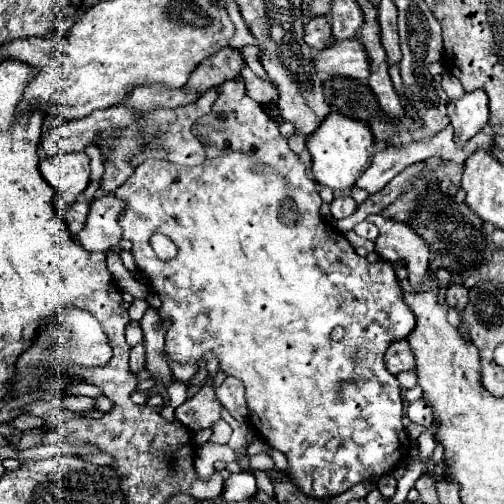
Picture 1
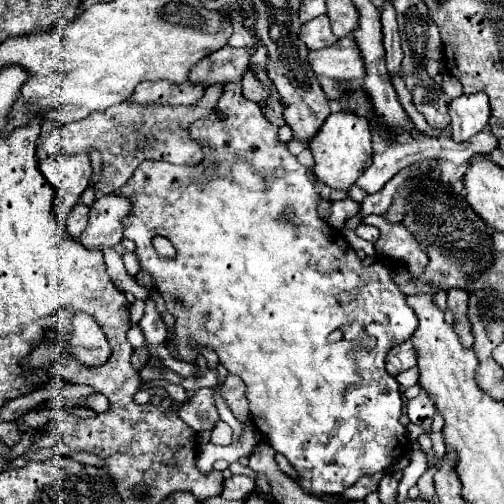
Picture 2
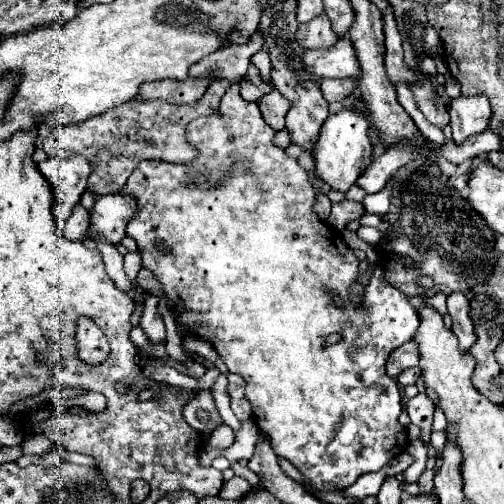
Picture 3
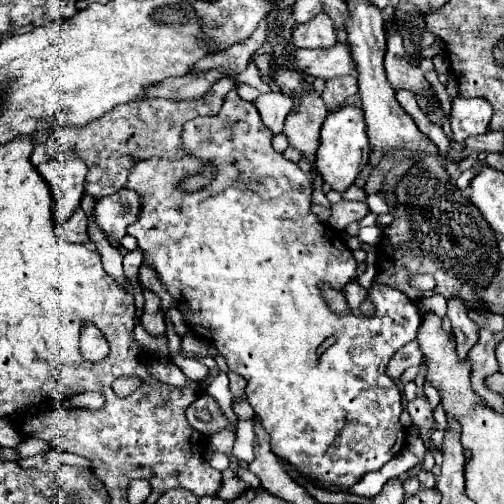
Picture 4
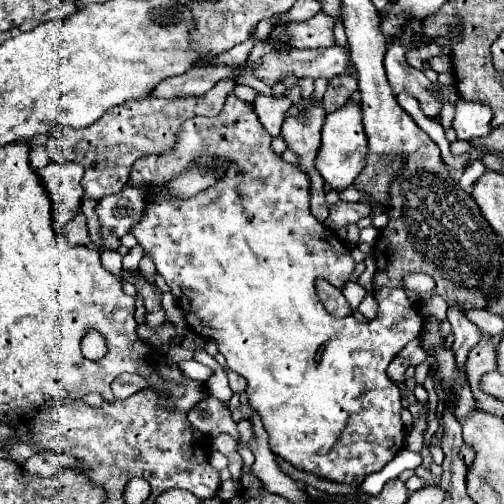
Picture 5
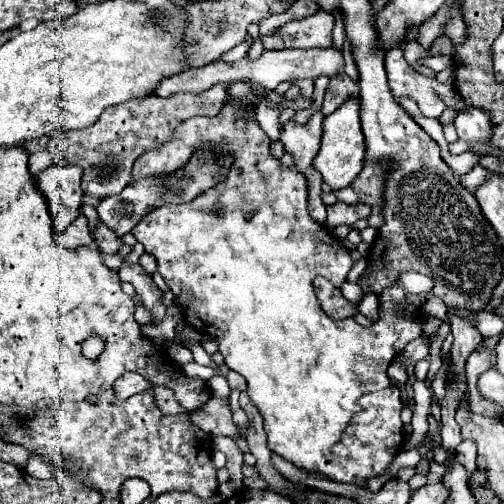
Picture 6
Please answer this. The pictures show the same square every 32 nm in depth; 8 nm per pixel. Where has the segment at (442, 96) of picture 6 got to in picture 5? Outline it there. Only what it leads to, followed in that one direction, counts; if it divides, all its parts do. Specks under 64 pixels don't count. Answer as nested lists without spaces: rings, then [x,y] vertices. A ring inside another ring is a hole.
[[[398,38],[392,40],[392,44],[388,44],[388,52],[384,58],[384,66],[386,66],[386,74],[388,74],[388,82],[394,90],[394,94],[410,94],[418,100],[422,112],[428,118],[440,116],[442,112],[442,98],[446,98],[450,104],[456,104],[460,100],[458,92],[452,90],[450,86],[436,86],[434,82],[430,82],[420,70],[412,68],[406,58],[404,58],[404,48],[400,44]]]

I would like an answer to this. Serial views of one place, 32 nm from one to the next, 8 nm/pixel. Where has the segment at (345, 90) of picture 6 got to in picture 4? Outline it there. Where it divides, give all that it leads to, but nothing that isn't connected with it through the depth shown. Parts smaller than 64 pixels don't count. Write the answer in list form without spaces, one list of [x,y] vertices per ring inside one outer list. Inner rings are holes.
[[[340,76],[340,78],[332,78],[326,82],[322,100],[326,102],[328,110],[334,110],[336,106],[342,106],[356,92],[358,92],[356,76]]]

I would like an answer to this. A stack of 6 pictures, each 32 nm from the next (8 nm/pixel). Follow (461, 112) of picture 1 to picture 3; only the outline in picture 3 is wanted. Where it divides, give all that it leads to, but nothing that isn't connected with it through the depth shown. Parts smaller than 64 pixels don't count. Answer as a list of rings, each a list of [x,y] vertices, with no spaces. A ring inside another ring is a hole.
[[[458,96],[450,102],[450,126],[452,140],[461,144],[472,134],[480,134],[488,128],[488,120],[492,115],[491,105],[486,96]],[[484,110],[484,114],[480,114]]]

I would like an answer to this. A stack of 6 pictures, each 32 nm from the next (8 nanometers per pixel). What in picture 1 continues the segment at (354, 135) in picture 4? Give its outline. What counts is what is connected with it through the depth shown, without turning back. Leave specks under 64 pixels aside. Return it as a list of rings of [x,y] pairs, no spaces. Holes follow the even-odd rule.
[[[330,112],[320,128],[306,140],[306,148],[314,160],[312,174],[316,182],[332,190],[344,190],[354,186],[356,178],[366,170],[370,158],[374,156],[374,136],[364,120],[354,120],[340,112]]]

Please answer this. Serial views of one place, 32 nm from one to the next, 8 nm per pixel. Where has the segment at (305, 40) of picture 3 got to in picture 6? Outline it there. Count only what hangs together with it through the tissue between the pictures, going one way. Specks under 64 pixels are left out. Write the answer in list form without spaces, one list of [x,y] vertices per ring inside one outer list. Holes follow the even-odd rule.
[[[318,10],[312,16],[302,20],[290,20],[278,30],[260,36],[258,40],[266,50],[284,50],[284,48],[330,48],[332,46],[332,14]]]

